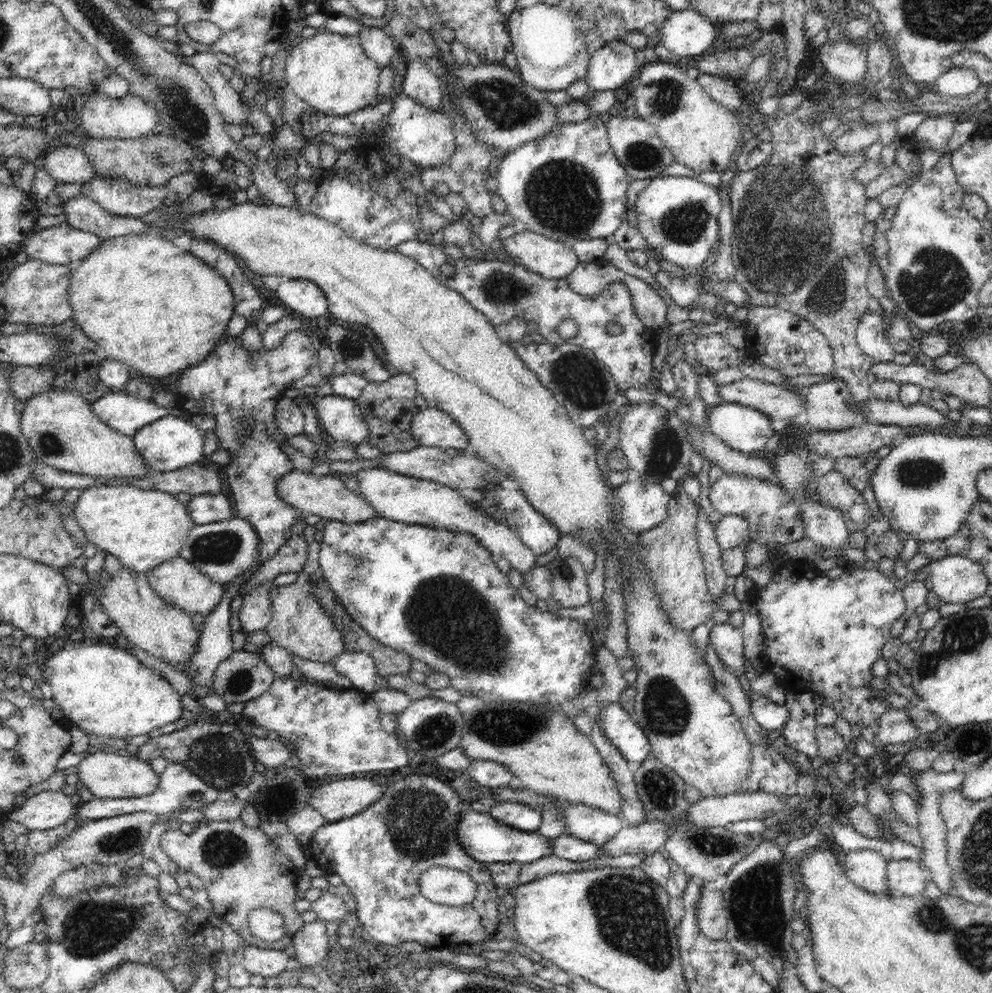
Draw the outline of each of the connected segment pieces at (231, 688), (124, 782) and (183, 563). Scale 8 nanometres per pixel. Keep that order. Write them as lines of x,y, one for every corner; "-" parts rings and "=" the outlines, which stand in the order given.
242,649
217,665
212,690
227,704
248,702
264,694
275,679
259,654
=
113,749
87,755
77,768
79,785
84,784
95,798
138,798
149,795
158,788
159,775
153,772
150,763
140,760
138,756
118,755
=
180,555
171,558
169,561
159,564
156,569
147,572
148,583
157,596
160,596
166,603
180,608
190,615
210,615
216,606
222,601
225,593
225,586
213,582
207,576
200,573
196,567
182,558

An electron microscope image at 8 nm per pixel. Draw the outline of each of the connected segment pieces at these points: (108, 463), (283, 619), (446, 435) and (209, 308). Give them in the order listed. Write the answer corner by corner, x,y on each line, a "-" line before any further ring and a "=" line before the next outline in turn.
52,388
26,399
20,415
20,431
28,439
38,464
62,472
104,479
144,478
156,473
134,447
134,439
104,424
94,414
93,405
77,392
=
308,525
304,529
304,538
308,542
308,554
302,572
298,573
298,580
289,586
270,588
270,601
272,601
273,618
265,628
272,642
278,644
290,653
296,660
317,660
318,662
332,662
334,658
344,654
344,637
332,619
324,613
318,601
312,597
312,587
309,579
319,571
320,543
315,540
315,527
=
434,407
420,409
413,416
410,430
420,446
464,450
468,444
460,425
449,414
=
146,232
146,234
130,234
130,236
118,236
118,238
110,238
104,244
100,244
90,254
82,259
82,265
69,276
68,285
68,302
73,308
73,318
77,327
82,329
88,338
96,341
100,348
106,350
110,360
118,360
128,364
130,368
134,368
138,374
142,376
156,376
156,378
166,377
178,370
184,370
188,366
194,366
198,362
202,362
216,346
216,342
223,338
226,334
228,322
234,315
235,302
234,295
228,281
220,276
208,263
196,258
196,255
178,248
172,240
164,240
159,234
154,232

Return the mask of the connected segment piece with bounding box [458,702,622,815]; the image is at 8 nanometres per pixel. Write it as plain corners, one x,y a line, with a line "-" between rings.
488,702
483,711
463,716
463,735
459,748
472,760
490,760
504,765
515,774
519,785
547,797
596,807
606,814
619,815
622,797
610,769
604,764
590,737
580,733
560,705
532,705
532,702

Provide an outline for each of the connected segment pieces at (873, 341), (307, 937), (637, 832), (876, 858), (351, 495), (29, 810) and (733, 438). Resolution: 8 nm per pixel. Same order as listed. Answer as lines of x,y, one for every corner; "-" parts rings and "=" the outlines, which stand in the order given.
884,309
882,313
874,313
868,310
862,318
856,329
856,342
864,351
866,356
872,357
875,362
890,362
895,356
892,340
886,339
884,335
885,326
888,325
886,316
893,317
=
316,919
314,922
305,923
294,936
294,959
295,965
302,971
311,970
314,965
320,964
330,950
327,946
326,923
=
646,822
638,826
630,826
624,824
608,842
601,844
601,850
610,857
619,857
624,854
640,854
643,852
645,855
657,853
662,850
663,844
669,835
670,827
679,827
677,824
667,826
663,822
=
838,849
836,852
841,856
844,871
854,885
869,893
888,894
887,861
881,852
868,849
848,853
=
297,469
288,471
285,475
277,478
277,493
286,504
293,506
303,514
316,514
316,516
327,518
329,521
359,523
379,516
372,505
365,501
363,494
358,490
350,491
344,485
344,477
334,473
318,477
=
42,790
28,797
20,807
14,807
6,818
20,822
30,831
50,830
74,817
77,807
67,792
=
738,403
708,408
708,429
730,447
750,454
767,454
773,436
771,420
759,410

